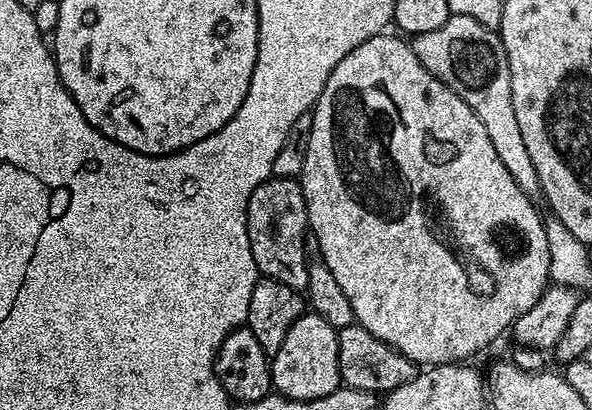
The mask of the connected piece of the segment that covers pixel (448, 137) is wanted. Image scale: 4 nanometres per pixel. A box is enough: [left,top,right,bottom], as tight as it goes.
[298,34,550,366]

